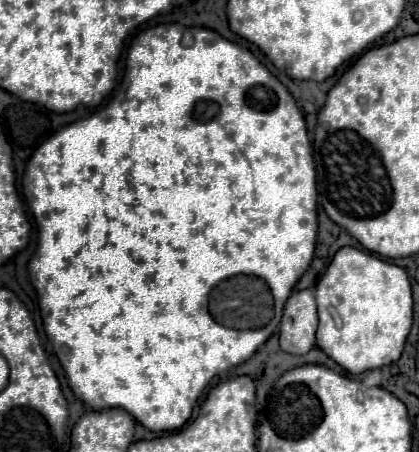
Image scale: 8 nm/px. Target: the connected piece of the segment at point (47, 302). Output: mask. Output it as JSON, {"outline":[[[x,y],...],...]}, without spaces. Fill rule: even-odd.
{"outline":[[[167,23],[138,33],[129,47],[125,75],[113,101],[104,109],[54,131],[35,149],[23,175],[23,193],[39,229],[39,247],[29,262],[29,274],[37,289],[45,331],[67,373],[69,387],[91,409],[121,407],[151,431],[183,427],[211,379],[247,361],[271,337],[293,285],[314,257],[317,243],[316,172],[307,125],[293,95],[249,49],[205,27],[189,27],[193,45],[183,47],[183,31],[183,25]]]}

